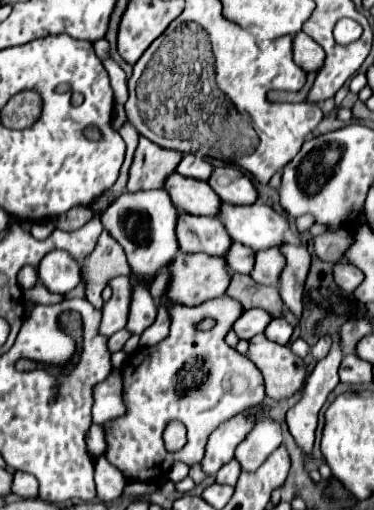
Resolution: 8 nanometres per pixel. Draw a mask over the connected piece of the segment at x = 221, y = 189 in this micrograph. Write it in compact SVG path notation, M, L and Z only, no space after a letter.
M235 167L215 169L209 185L221 197L221 201L229 205L253 205L259 199L259 191L255 189L251 177Z

